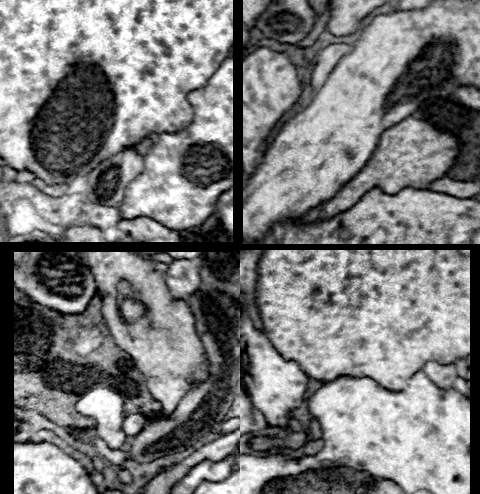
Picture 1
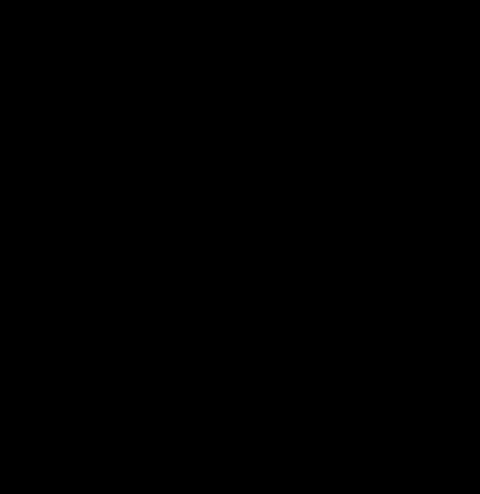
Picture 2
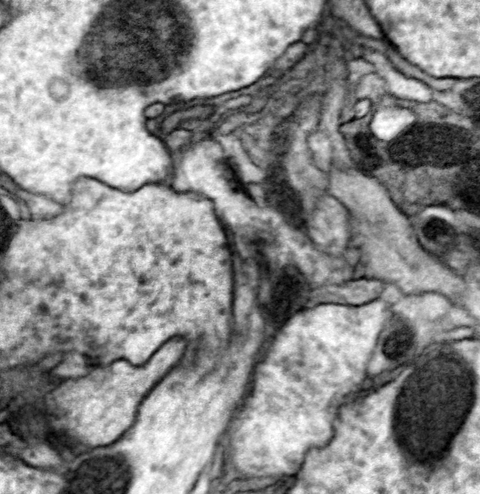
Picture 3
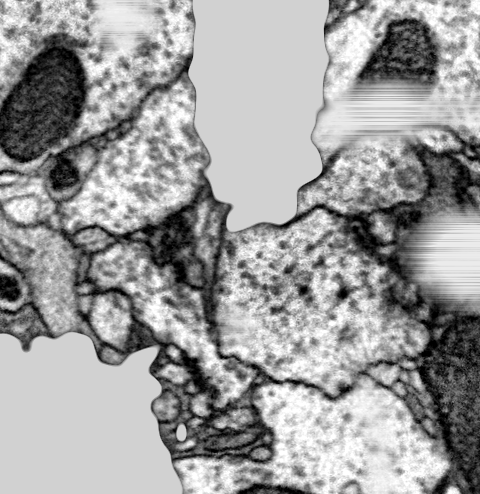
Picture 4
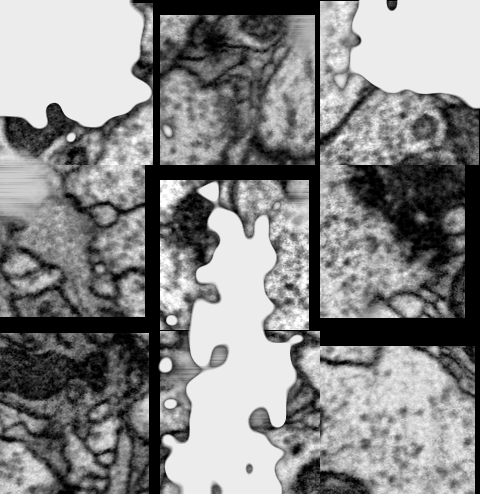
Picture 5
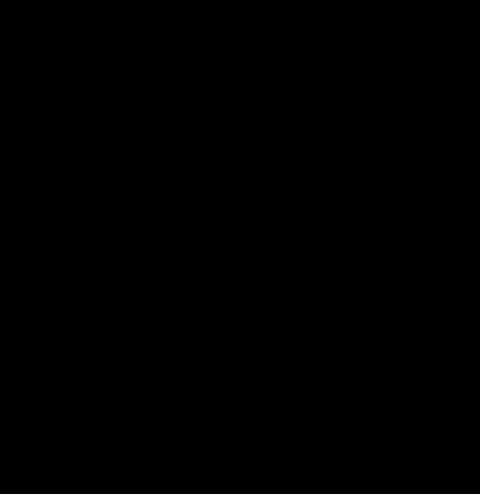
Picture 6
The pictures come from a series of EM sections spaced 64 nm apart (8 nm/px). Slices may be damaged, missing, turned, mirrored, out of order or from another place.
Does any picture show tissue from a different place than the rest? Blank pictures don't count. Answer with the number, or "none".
none

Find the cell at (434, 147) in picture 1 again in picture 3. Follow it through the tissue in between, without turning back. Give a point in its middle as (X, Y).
(95, 409)

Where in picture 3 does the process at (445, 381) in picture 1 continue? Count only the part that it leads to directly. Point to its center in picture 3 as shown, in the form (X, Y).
(40, 207)

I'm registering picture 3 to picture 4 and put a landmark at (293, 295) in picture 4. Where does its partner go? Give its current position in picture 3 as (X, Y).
(150, 272)

